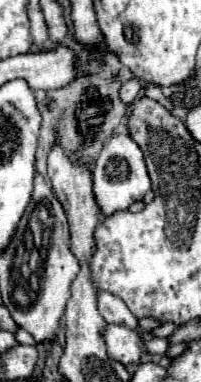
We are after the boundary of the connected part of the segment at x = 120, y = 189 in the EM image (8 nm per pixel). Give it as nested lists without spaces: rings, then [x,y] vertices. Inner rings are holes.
[[[129,133],[113,135],[105,143],[105,147],[99,153],[95,167],[93,167],[93,193],[95,193],[97,205],[101,207],[101,213],[111,215],[115,211],[125,211],[131,203],[141,201],[149,189],[151,189],[151,181],[147,175],[143,151],[131,139]]]

